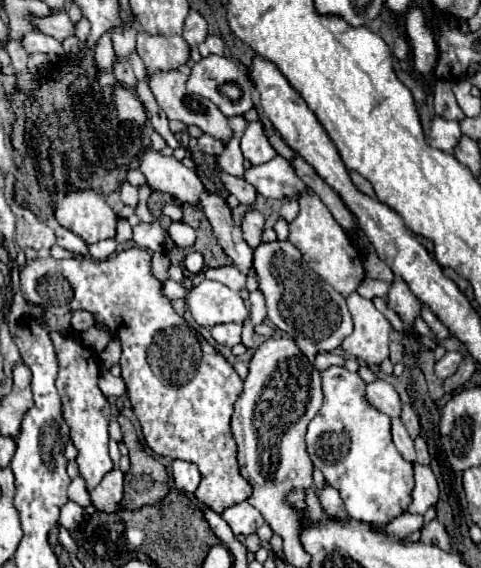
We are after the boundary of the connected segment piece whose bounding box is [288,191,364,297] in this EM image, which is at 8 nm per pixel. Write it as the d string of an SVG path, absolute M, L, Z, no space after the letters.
M304 191L298 199L300 215L290 223L288 241L302 253L302 259L338 293L348 297L364 279L362 253L352 245L346 231L332 219L332 213L320 203L320 197L312 191Z

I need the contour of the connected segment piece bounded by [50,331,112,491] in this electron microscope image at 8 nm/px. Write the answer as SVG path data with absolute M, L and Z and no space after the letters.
M52 331L50 337L54 341L58 363L60 363L56 389L62 397L64 419L70 425L70 439L72 439L74 447L78 449L76 461L80 467L80 475L86 479L88 491L92 491L102 481L102 477L112 469L112 459L108 455L108 441L110 441L108 423L112 419L112 409L110 409L108 399L104 397L104 393L98 387L100 359L90 347L86 349L78 339L74 339L70 335Z

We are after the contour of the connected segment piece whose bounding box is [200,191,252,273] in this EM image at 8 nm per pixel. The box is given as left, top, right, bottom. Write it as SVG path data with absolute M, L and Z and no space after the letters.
M204 191L204 195L200 195L200 203L204 203L206 217L210 219L214 237L222 245L224 253L234 261L234 265L242 273L248 273L252 267L252 249L244 241L240 227L234 225L228 203L220 195L210 191Z

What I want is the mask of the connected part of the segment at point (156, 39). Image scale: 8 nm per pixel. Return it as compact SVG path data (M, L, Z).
M138 33L138 55L142 57L148 71L178 69L190 59L190 45L180 35L144 35Z

